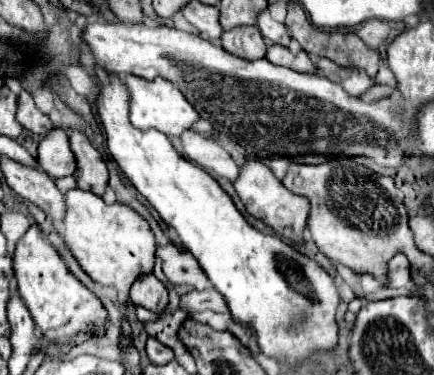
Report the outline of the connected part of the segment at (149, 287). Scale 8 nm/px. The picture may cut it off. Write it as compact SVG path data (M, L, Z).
M146 275L132 285L130 301L134 305L142 305L154 313L162 313L168 305L168 289L154 275Z

